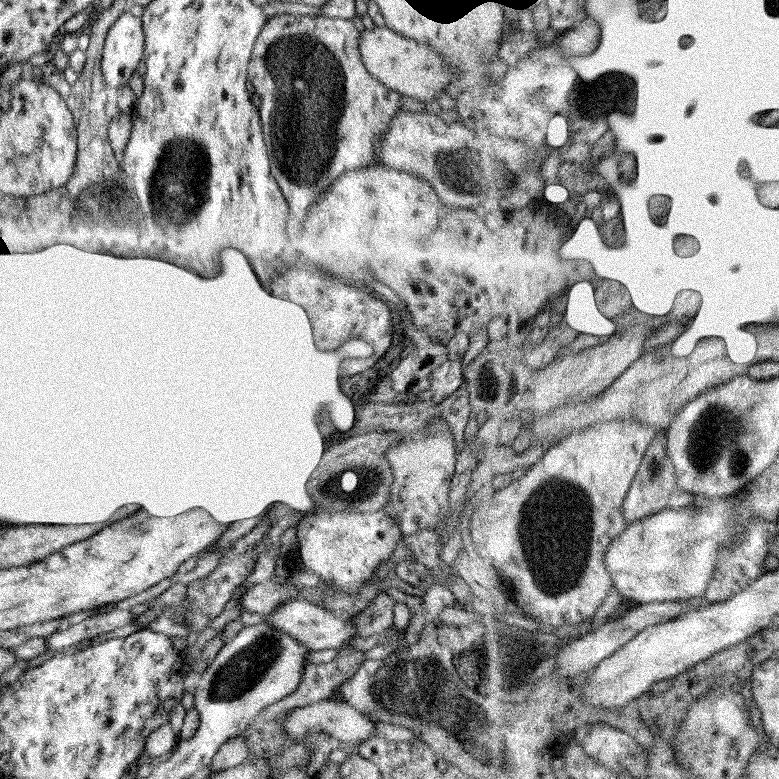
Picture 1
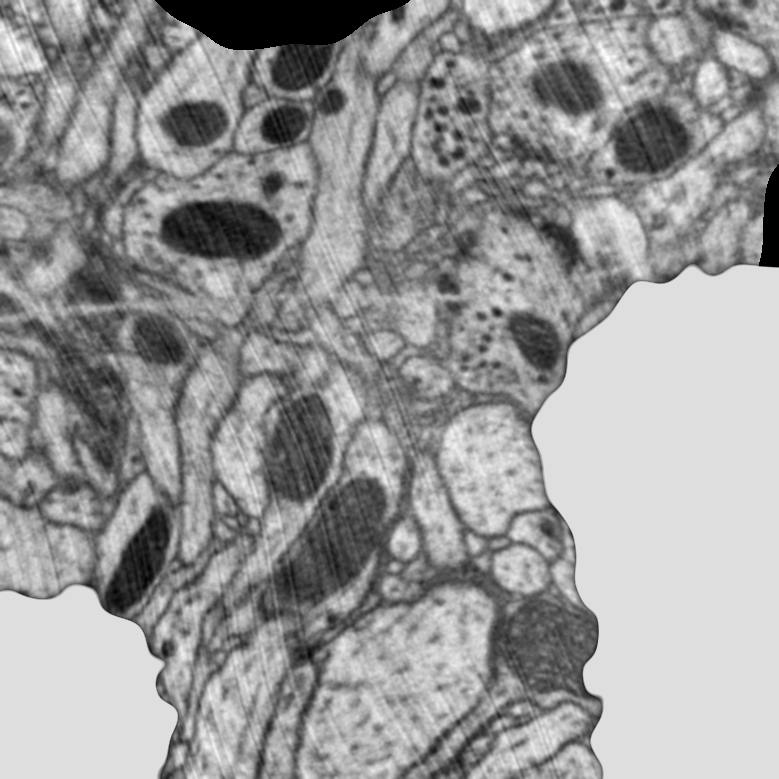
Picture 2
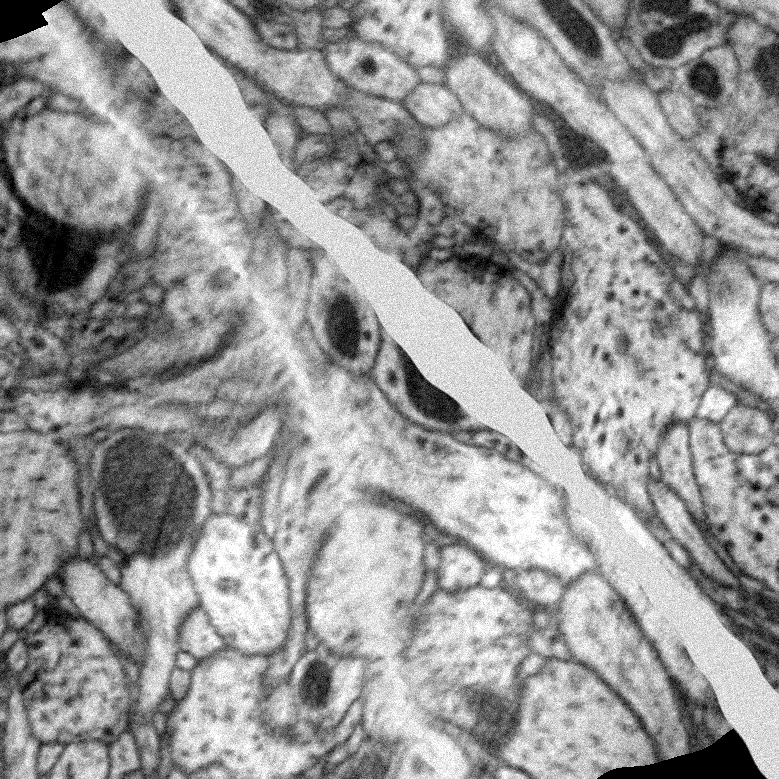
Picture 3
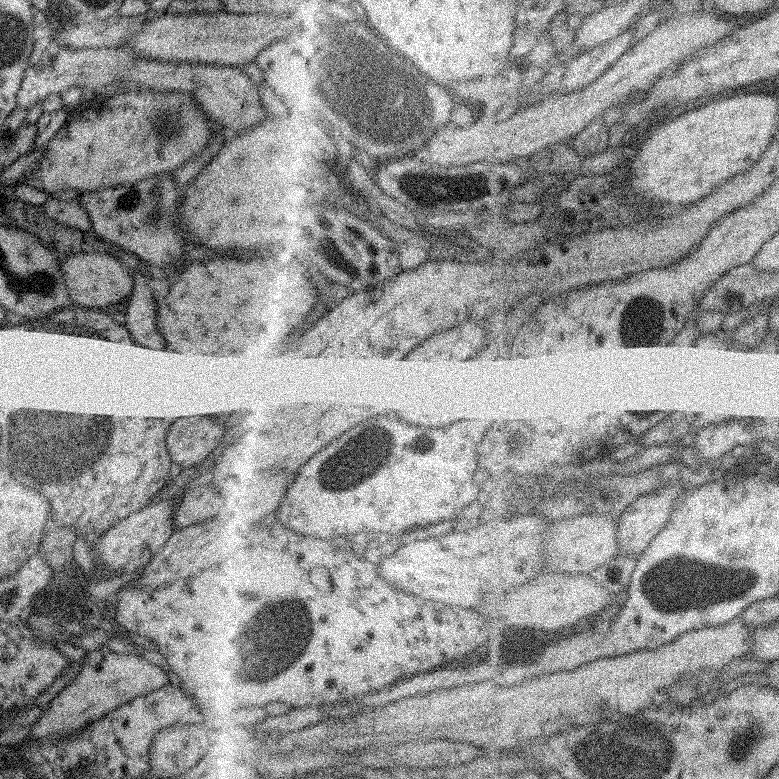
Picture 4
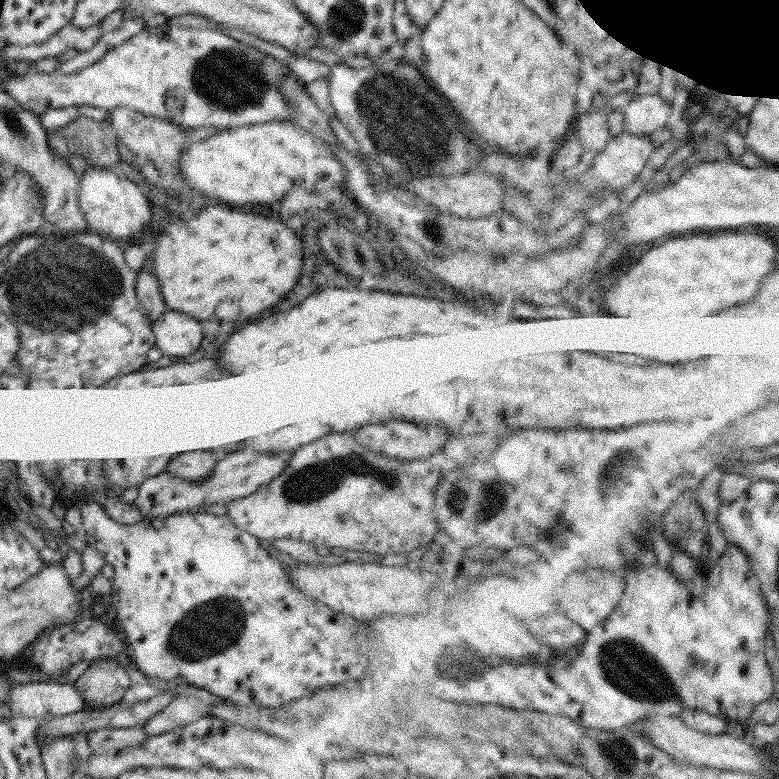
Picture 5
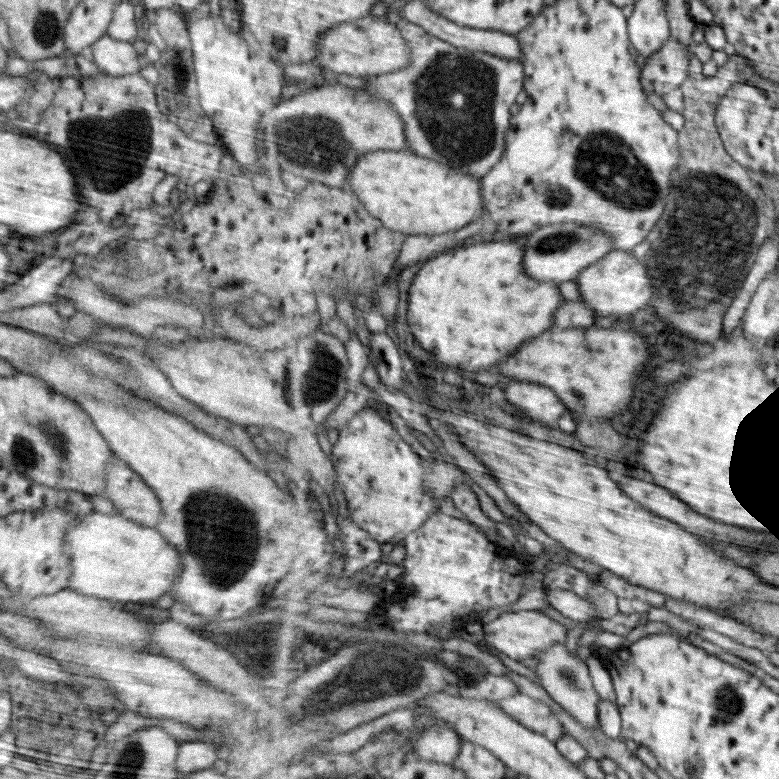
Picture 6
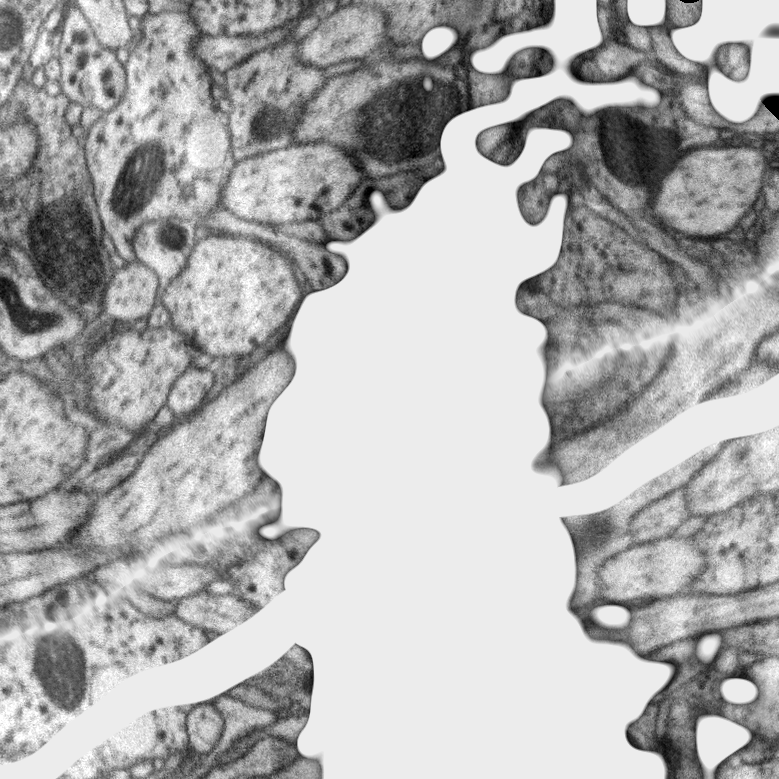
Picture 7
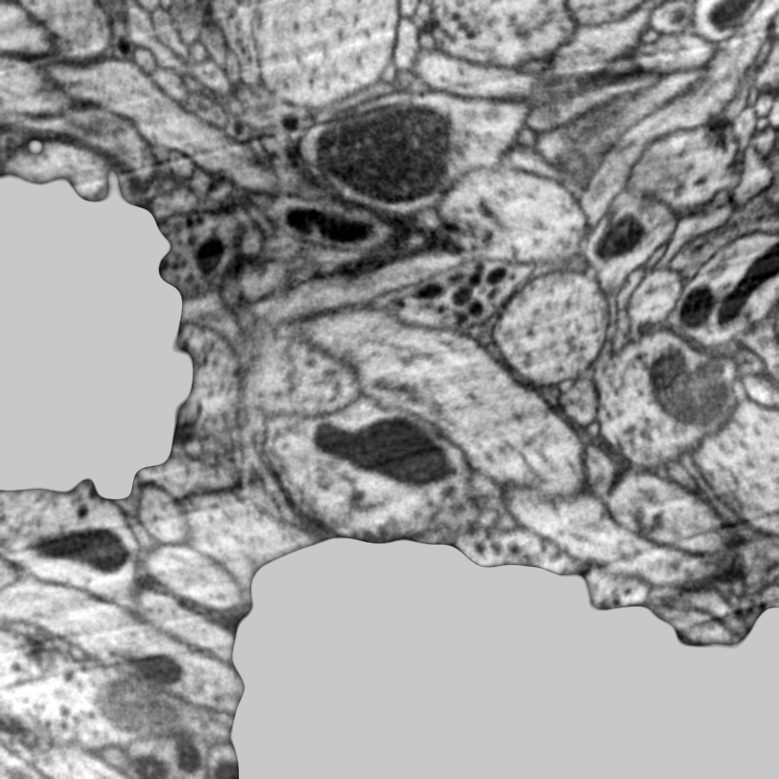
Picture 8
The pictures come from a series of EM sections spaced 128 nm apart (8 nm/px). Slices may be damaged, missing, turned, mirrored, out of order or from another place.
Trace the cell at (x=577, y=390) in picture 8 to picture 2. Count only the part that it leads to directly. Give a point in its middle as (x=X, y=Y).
(x=404, y=543)

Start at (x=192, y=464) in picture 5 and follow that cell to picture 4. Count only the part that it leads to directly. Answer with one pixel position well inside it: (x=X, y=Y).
(x=197, y=505)

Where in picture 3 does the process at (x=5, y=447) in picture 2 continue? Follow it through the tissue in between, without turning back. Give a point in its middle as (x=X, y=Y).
(x=776, y=303)

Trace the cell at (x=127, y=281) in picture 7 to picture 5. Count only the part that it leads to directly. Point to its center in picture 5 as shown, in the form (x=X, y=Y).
(x=114, y=209)

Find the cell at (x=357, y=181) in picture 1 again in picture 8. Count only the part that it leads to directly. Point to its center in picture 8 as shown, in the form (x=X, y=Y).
(x=516, y=217)

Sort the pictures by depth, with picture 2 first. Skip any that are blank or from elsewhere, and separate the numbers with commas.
2, 1, 6, 7, 3, 8, 4, 5

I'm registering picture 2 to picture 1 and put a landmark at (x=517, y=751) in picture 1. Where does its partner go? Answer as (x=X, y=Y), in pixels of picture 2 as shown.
(x=9, y=297)

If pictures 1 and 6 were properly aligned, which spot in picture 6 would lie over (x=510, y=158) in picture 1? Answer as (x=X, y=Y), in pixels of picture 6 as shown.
(x=248, y=131)

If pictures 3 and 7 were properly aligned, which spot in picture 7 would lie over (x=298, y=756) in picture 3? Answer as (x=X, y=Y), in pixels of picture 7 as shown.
(x=110, y=192)

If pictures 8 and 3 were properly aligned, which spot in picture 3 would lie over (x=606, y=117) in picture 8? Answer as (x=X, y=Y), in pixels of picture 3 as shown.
(x=197, y=725)

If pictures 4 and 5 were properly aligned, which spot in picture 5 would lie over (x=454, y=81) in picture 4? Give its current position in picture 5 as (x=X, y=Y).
(x=515, y=128)

